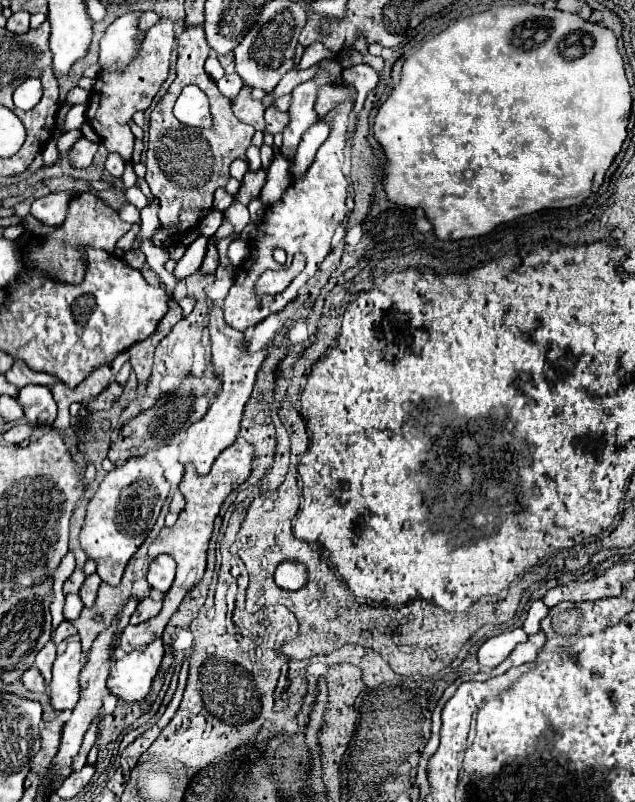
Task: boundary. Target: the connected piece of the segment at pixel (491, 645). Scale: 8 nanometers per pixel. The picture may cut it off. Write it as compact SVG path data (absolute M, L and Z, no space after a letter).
M512 629L506 633L494 635L486 643L482 643L482 647L478 649L478 663L482 667L494 669L498 663L502 663L512 653L512 649L518 643L524 643L526 639L528 639L528 635L522 629Z

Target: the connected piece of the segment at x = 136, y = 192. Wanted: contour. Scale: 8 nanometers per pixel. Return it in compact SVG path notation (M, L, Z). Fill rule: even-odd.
M130 187L130 189L126 191L126 199L128 199L128 203L132 203L136 209L144 209L144 207L148 205L146 195L144 195L138 187Z

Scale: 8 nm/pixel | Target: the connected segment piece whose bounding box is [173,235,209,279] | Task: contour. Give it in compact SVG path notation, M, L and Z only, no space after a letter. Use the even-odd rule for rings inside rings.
M200 235L196 241L187 247L186 253L177 262L176 268L173 271L177 278L184 279L199 269L206 254L208 239L208 237Z

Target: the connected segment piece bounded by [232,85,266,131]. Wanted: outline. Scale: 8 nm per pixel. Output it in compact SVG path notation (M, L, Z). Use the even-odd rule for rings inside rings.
M248 85L240 89L238 97L232 101L232 111L242 123L252 125L256 131L264 131L264 109L266 107L262 105L262 101L252 99L250 91L252 89Z

